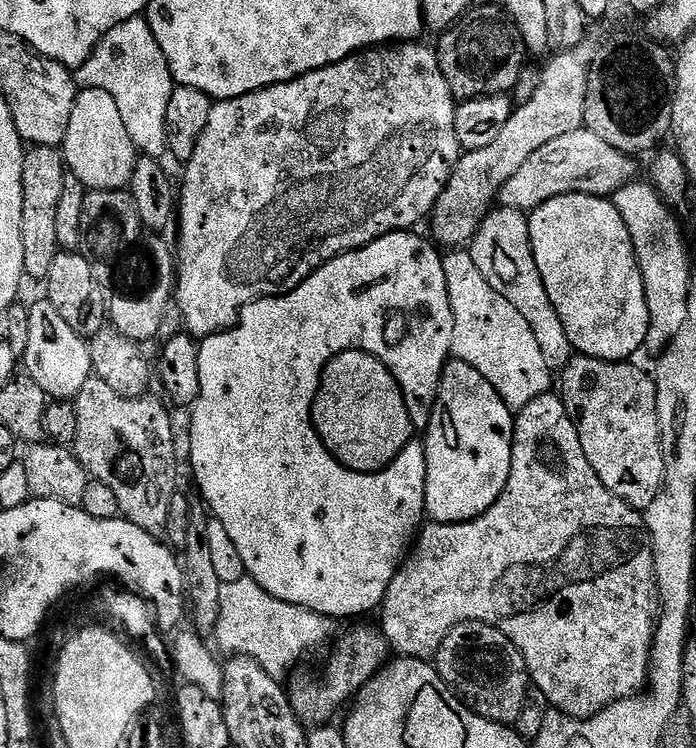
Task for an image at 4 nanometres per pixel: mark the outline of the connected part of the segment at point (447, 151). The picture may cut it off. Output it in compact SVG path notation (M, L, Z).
M396 42L391 46L377 46L365 51L347 56L345 60L340 60L336 64L328 64L325 68L319 68L313 72L308 72L301 76L299 80L290 80L287 84L275 84L269 88L263 88L257 92L251 92L245 96L239 96L233 100L217 100L210 110L210 122L206 122L206 130L202 132L202 138L198 140L198 146L194 154L186 162L188 168L184 172L184 185L178 188L178 224L180 220L180 252L178 248L178 267L174 272L174 301L182 310L182 318L187 335L193 338L203 338L206 336L215 336L218 332L223 332L237 323L240 318L240 312L246 306L250 306L256 300L265 300L271 296L285 296L288 292L293 292L299 284L310 274L314 274L323 264L329 264L334 257L340 256L344 252L353 252L356 248L366 246L374 242L378 237L385 236L391 232L403 232L405 230L415 229L415 224L420 224L429 219L432 215L432 209L435 208L438 198L446 190L448 180L452 177L452 171L458 166L462 149L459 144L458 134L455 132L455 114L458 101L452 95L450 86L440 69L440 63L436 57L435 51L430 47L423 48L420 42Z

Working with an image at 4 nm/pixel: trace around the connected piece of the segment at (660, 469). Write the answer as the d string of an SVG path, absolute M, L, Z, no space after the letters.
M573 355L569 364L559 373L558 392L568 407L568 413L575 419L578 438L582 438L582 450L586 450L586 458L590 458L594 474L598 474L605 486L631 508L646 510L664 484L664 455L660 445L656 381L634 365L632 362L595 360L589 356Z

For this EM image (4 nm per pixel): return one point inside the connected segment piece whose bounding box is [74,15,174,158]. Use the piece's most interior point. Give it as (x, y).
(128, 63)

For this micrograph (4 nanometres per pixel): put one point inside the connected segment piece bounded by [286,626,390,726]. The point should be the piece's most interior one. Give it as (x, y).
(359, 656)

